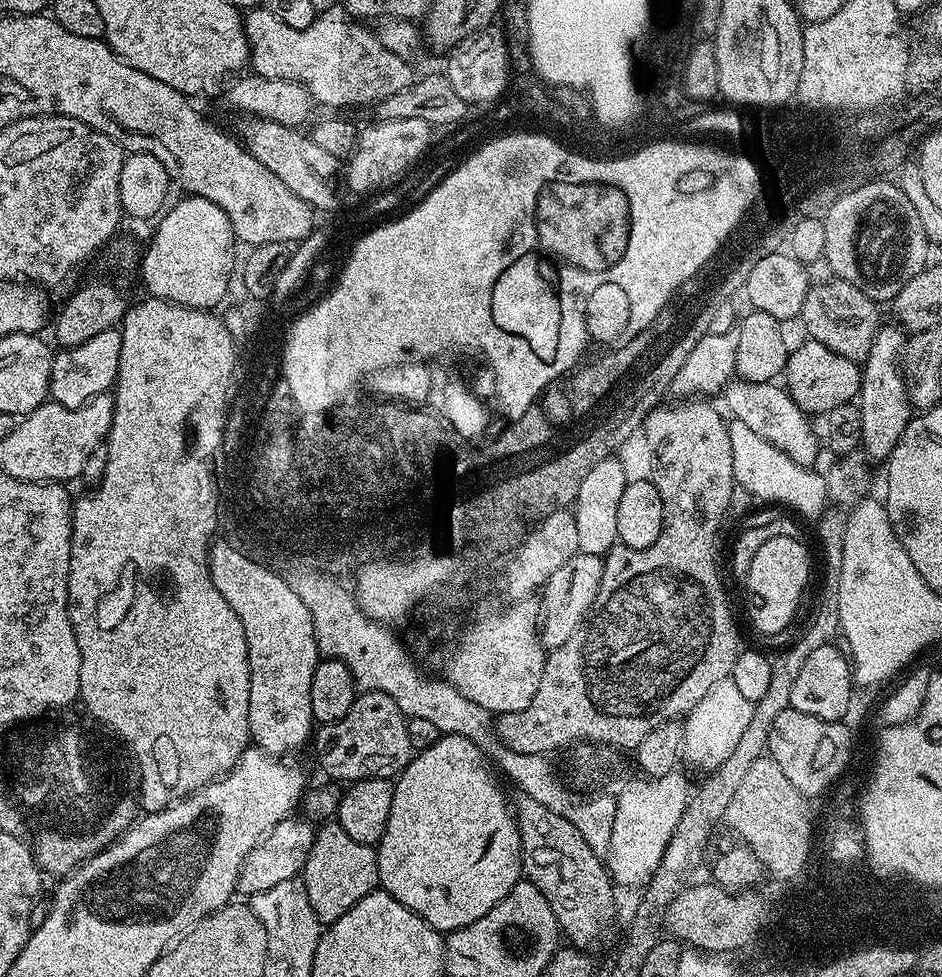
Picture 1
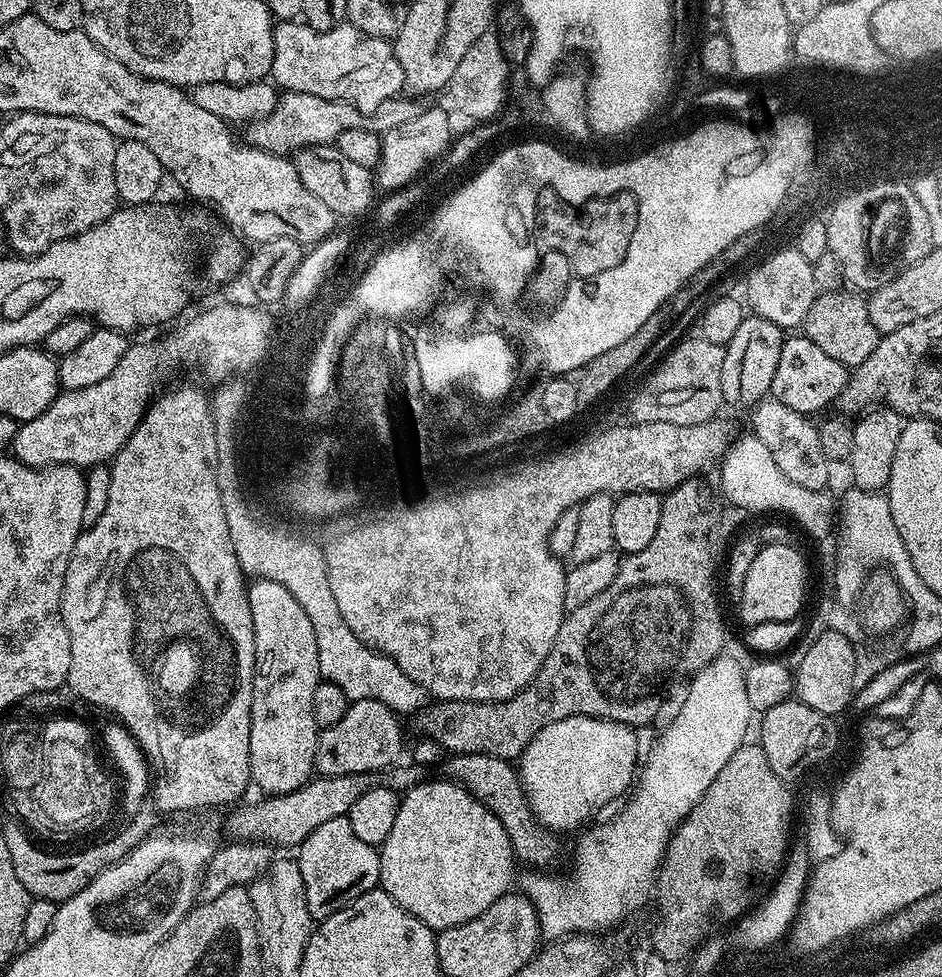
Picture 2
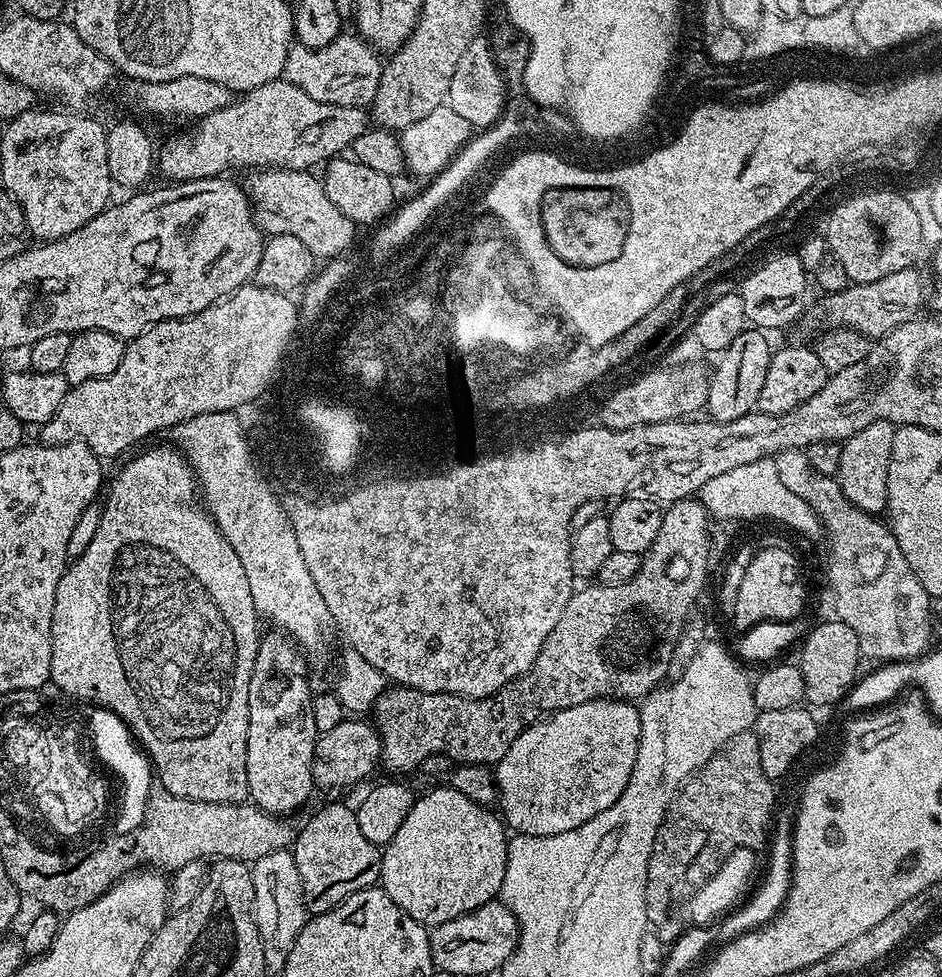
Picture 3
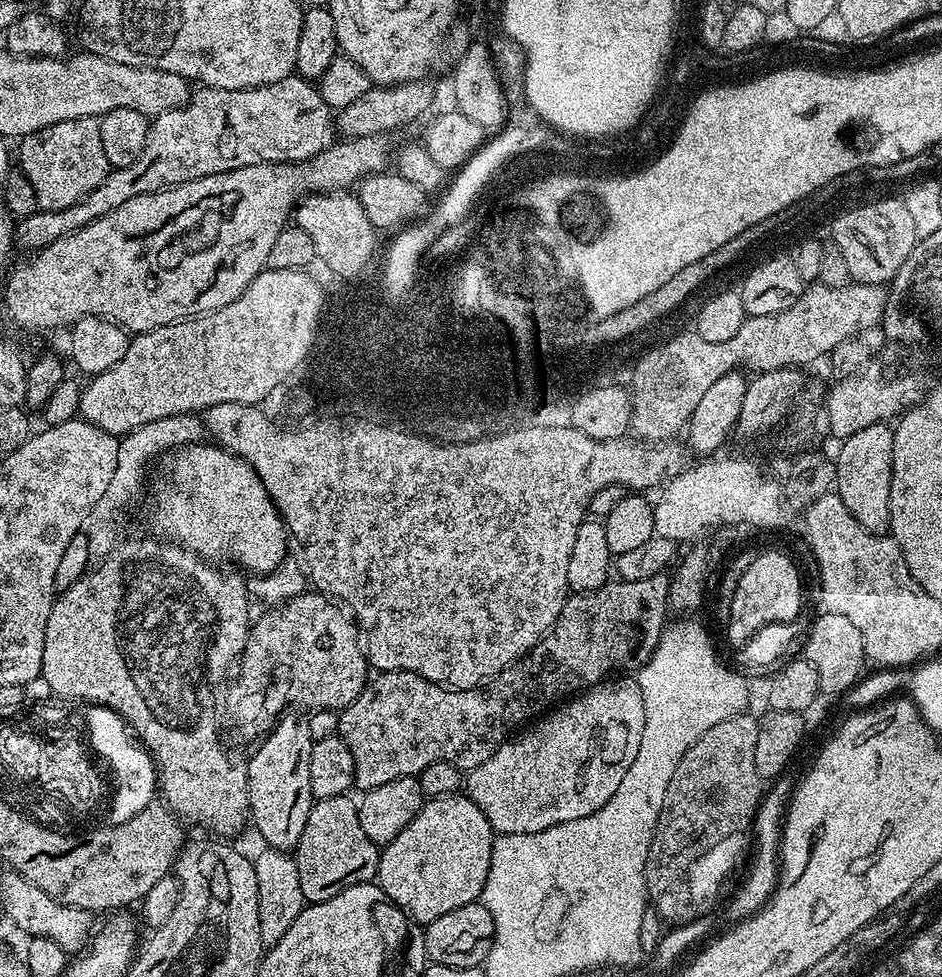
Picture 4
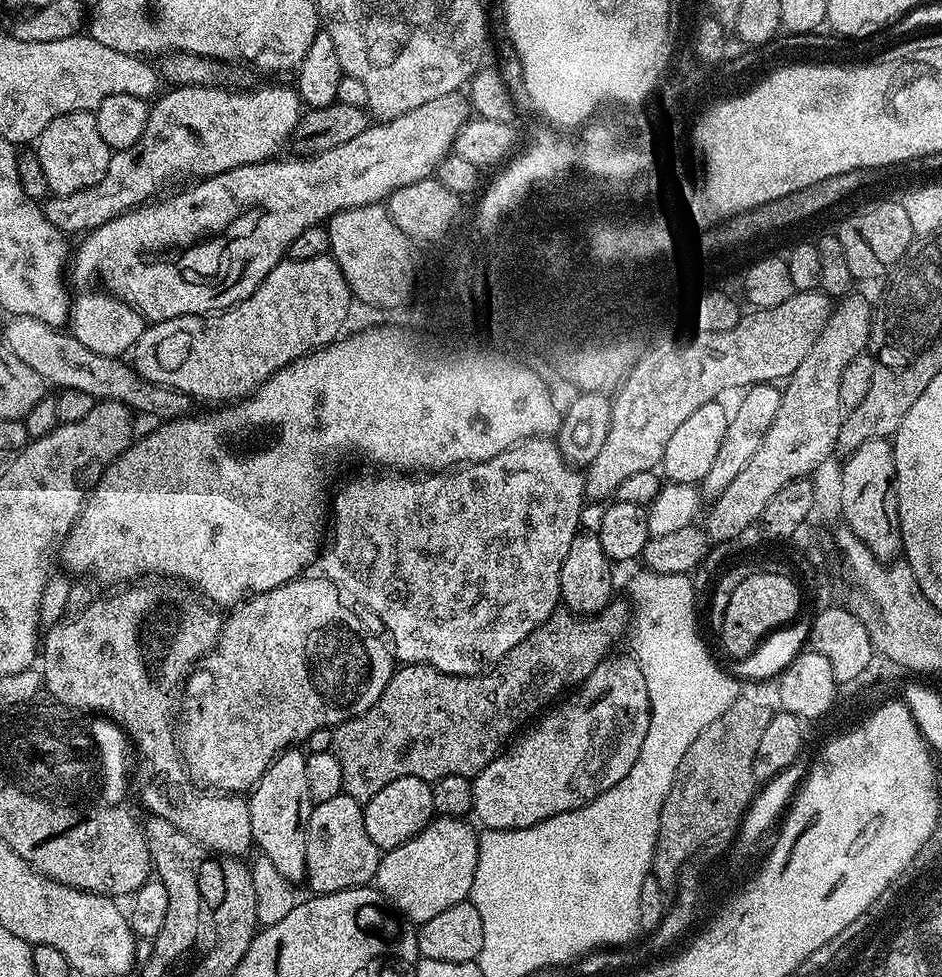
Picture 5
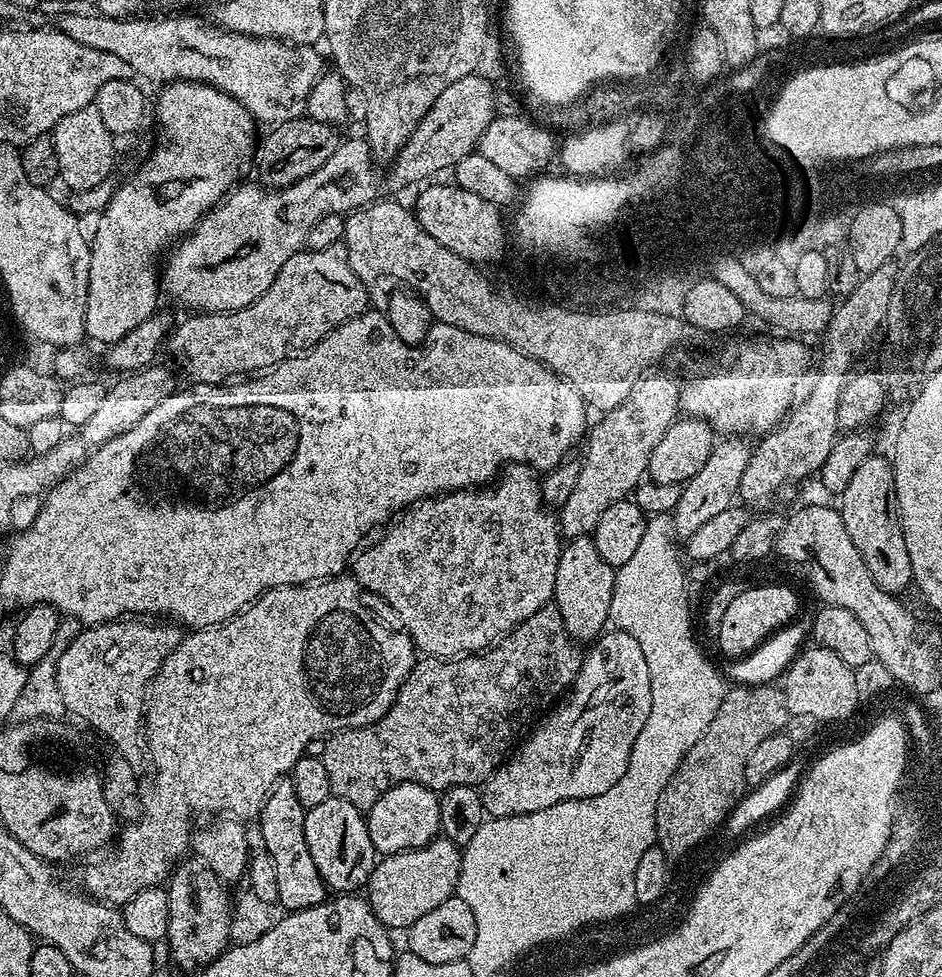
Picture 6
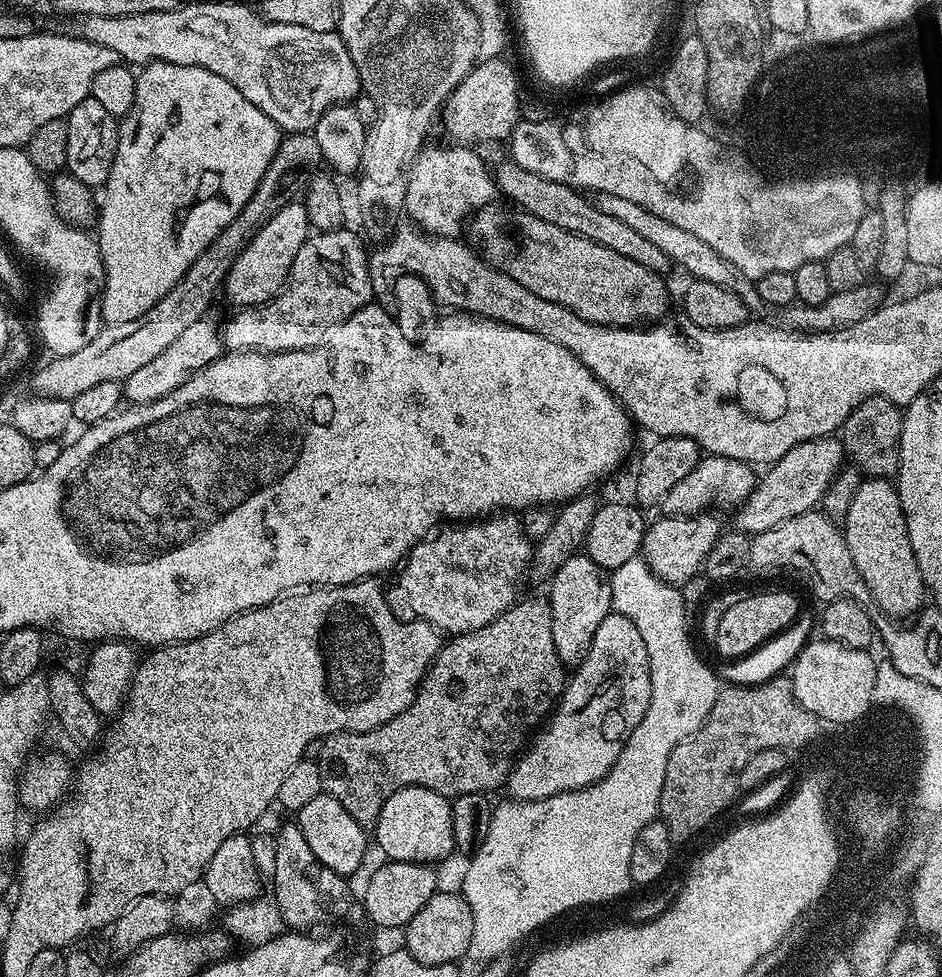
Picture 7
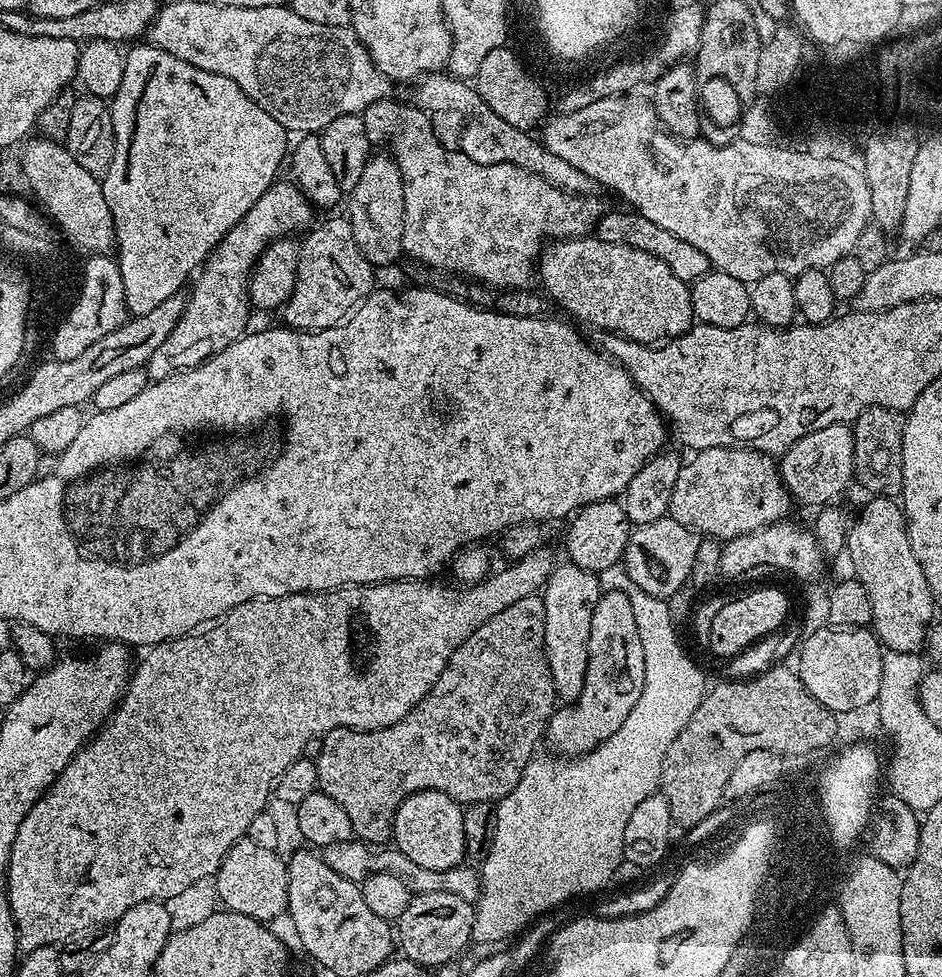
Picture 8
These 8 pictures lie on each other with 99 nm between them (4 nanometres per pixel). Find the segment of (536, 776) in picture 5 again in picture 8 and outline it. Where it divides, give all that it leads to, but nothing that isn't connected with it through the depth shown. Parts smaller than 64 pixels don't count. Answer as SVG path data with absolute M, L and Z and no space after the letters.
M605 591L598 606L594 606L594 618L590 618L588 669L582 694L571 707L557 707L548 720L546 744L548 740L553 748L549 749L561 757L575 758L587 756L606 742L634 710L634 702L642 694L645 670L642 638L638 638L638 622L634 622L630 598L625 592Z

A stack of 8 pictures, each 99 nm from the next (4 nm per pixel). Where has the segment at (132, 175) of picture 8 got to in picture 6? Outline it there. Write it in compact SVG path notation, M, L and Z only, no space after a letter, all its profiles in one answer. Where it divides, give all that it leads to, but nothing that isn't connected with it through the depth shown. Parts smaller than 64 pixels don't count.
M174 80L171 84L163 85L159 92L156 120L160 123L160 140L164 144L158 145L141 162L140 169L125 184L117 183L116 193L104 211L99 213L96 233L90 236L92 257L84 331L89 341L97 340L103 346L118 342L118 338L130 334L134 326L142 326L146 318L154 315L157 311L158 261L162 253L173 242L189 235L196 223L247 177L244 175L251 168L253 171L258 156L257 121L230 94L194 80Z

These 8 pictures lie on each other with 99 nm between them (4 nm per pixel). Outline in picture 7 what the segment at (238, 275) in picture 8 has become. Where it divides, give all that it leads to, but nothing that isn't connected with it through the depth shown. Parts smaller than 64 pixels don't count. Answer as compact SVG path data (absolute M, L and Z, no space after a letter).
M205 318L194 322L178 337L154 362L134 370L130 378L122 381L122 396L129 405L149 404L182 386L188 381L188 377L201 372L207 364L213 364L222 354L222 332L211 318Z

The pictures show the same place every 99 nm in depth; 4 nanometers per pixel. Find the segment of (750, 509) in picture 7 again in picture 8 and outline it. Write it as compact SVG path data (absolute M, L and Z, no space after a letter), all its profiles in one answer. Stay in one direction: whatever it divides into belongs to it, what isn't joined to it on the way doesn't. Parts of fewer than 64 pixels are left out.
M846 424L822 426L822 430L814 430L814 434L806 434L794 446L779 457L780 477L788 488L793 501L804 504L823 506L839 501L840 495L854 480L854 434Z

